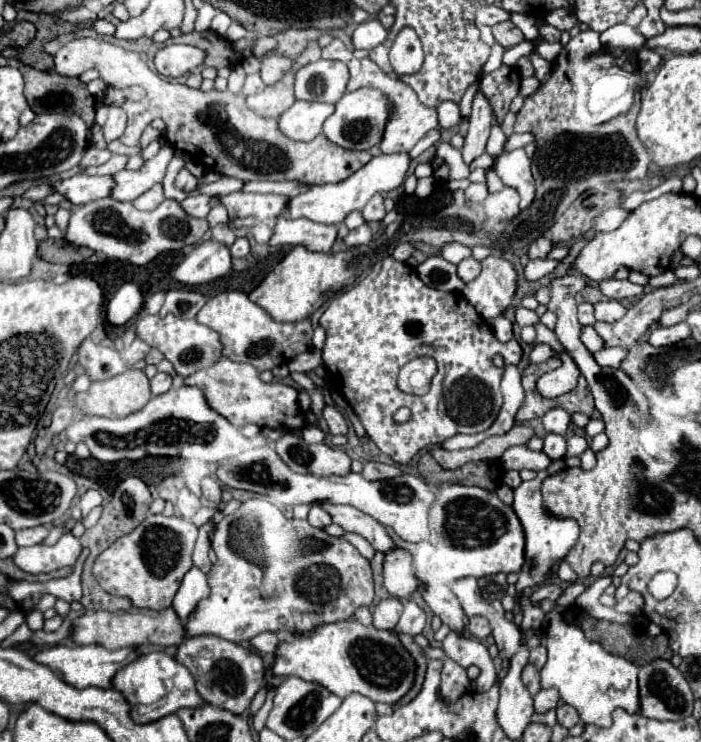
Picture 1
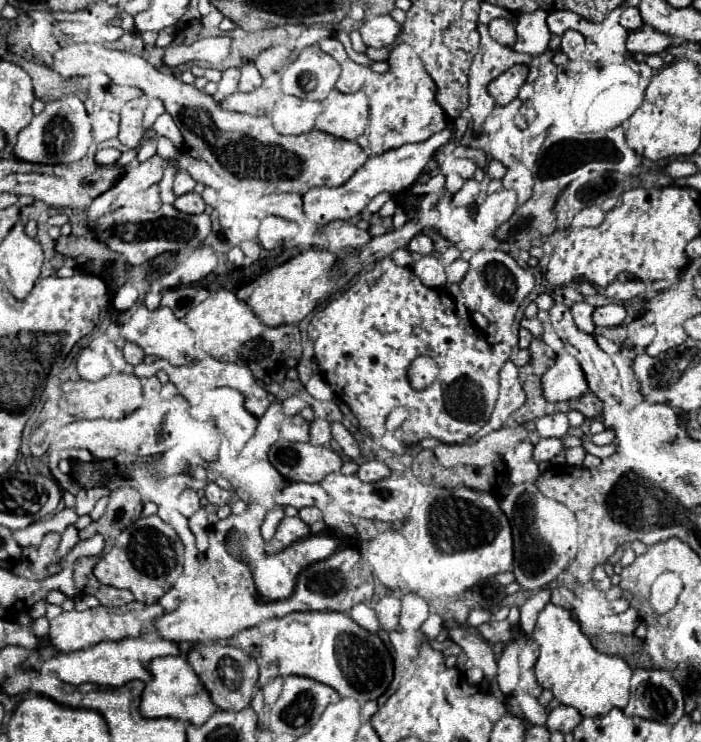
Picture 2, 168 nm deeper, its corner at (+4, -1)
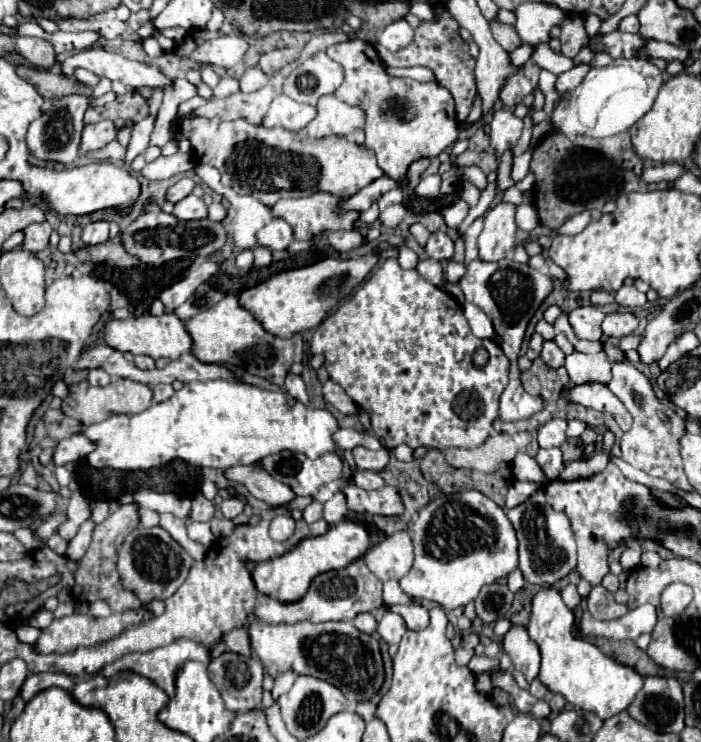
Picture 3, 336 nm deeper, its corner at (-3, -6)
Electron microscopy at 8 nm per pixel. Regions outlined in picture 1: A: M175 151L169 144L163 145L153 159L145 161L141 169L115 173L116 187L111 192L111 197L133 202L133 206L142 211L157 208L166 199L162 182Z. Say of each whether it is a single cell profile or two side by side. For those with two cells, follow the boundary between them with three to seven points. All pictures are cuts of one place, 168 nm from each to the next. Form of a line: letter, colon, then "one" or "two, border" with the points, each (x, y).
A: two, border (161, 184), (155, 184), (131, 201)

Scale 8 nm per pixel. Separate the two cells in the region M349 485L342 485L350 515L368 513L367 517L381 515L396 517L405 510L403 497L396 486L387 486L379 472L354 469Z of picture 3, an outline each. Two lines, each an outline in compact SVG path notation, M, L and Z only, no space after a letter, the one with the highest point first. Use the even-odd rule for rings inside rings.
M354 469L352 472L354 472L354 477L351 477L352 482L361 487L361 489L377 490L387 486L384 478L379 475L379 472L357 469Z
M352 480L348 483L349 485L342 485L341 492L352 516L356 516L354 513L368 513L368 518L376 515L396 517L405 510L403 497L396 486L366 490L355 485Z

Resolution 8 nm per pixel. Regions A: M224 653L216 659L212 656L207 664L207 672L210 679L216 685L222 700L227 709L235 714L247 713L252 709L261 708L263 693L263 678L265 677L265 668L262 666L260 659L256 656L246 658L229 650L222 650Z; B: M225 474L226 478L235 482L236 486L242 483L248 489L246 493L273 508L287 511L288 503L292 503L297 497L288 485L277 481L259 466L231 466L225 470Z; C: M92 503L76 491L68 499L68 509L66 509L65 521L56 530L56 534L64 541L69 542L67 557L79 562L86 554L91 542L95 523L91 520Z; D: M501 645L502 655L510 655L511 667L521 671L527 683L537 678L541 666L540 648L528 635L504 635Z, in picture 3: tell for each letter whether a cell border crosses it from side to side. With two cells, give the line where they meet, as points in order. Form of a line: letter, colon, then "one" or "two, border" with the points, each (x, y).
A: one
B: one
C: two, border (90, 520), (86, 520), (68, 541)
D: one

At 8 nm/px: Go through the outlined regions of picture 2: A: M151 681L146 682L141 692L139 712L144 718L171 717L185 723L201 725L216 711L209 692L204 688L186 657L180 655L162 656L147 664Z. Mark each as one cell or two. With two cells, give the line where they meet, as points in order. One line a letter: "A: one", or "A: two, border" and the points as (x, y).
A: one

